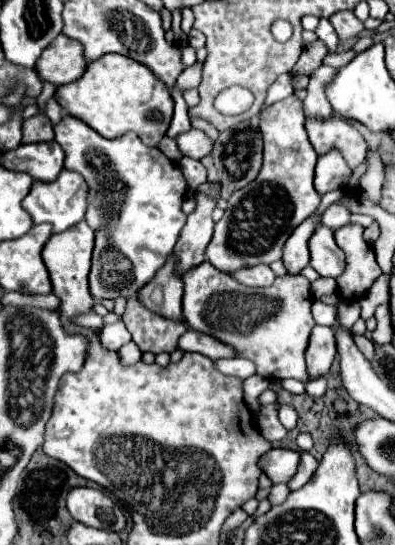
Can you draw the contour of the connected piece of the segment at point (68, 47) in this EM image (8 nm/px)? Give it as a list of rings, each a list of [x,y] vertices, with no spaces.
[[[59,34],[59,38],[55,38],[55,42],[51,42],[51,46],[39,56],[35,70],[41,80],[61,86],[77,80],[85,72],[85,66],[83,46],[77,40]]]

